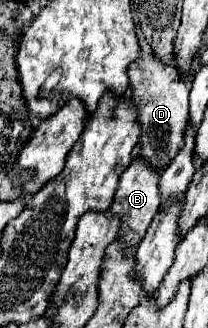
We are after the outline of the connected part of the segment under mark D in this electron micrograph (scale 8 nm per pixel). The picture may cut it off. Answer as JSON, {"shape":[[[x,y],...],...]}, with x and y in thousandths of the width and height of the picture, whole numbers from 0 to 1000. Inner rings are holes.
{"shape":[[[736,159],[668,171],[649,189],[630,189],[620,244],[639,256],[630,293],[668,335],[668,378],[678,378],[668,476],[755,518],[793,518],[880,439],[880,402],[899,390],[909,268],[889,262],[861,220],[832,201],[784,195],[784,183]]]}

